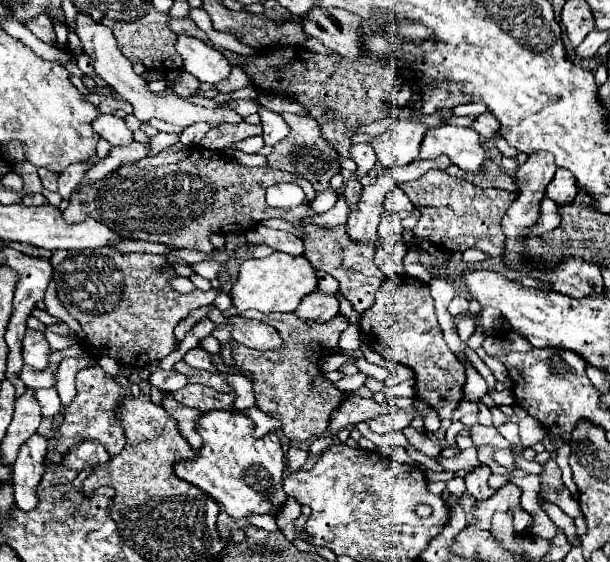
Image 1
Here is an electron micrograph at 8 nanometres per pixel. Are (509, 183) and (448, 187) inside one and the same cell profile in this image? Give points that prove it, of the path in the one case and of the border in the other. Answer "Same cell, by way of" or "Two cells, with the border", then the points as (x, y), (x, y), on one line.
Two cells, with the border (446, 171), (450, 176), (467, 180), (468, 182), (471, 182), (472, 184), (475, 184), (476, 186), (479, 186), (483, 189), (500, 189), (518, 193)

